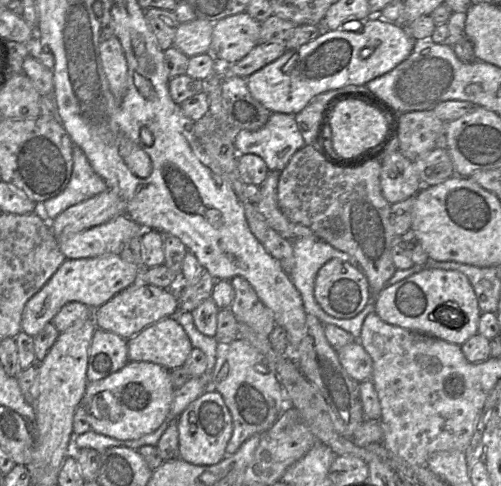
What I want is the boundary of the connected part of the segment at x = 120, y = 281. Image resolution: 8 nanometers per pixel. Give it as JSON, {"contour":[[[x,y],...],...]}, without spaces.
{"contour":[[[118,254],[94,258],[66,259],[48,282],[26,303],[21,319],[21,330],[35,337],[60,309],[69,302],[80,302],[97,309],[125,288],[139,281],[141,268],[124,261]]]}

